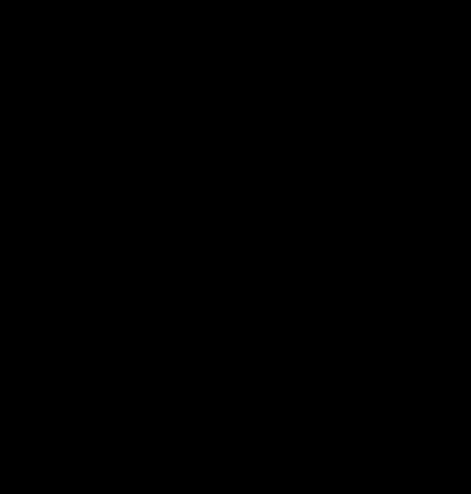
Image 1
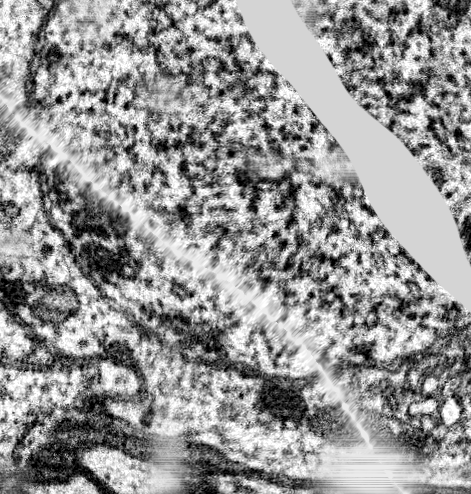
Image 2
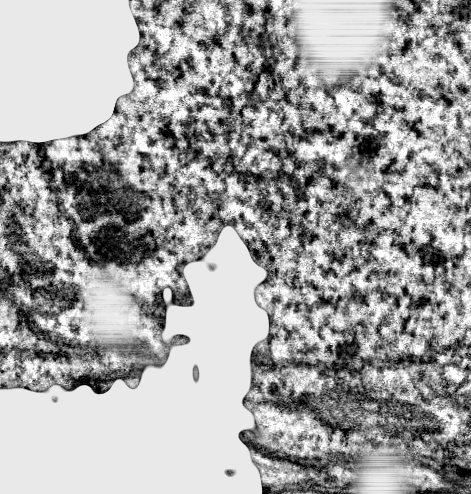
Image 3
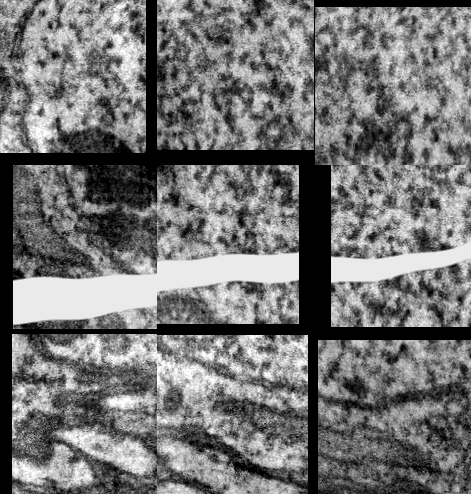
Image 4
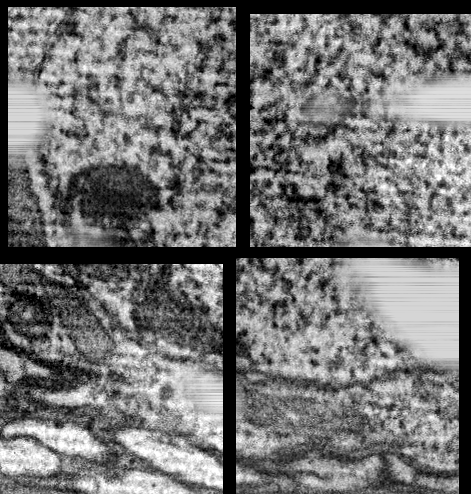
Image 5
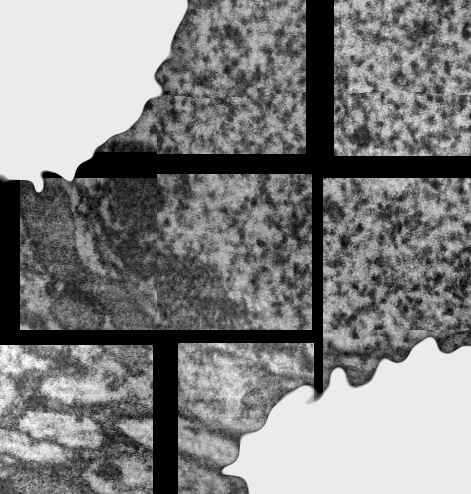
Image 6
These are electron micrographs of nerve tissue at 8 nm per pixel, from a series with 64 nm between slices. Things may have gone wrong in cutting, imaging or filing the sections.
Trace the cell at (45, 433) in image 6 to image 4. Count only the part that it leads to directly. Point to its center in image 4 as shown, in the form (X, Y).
(124, 453)

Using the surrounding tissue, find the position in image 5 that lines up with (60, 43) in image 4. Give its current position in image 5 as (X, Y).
(81, 76)

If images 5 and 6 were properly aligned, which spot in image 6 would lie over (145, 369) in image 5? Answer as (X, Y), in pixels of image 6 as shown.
(195, 363)

